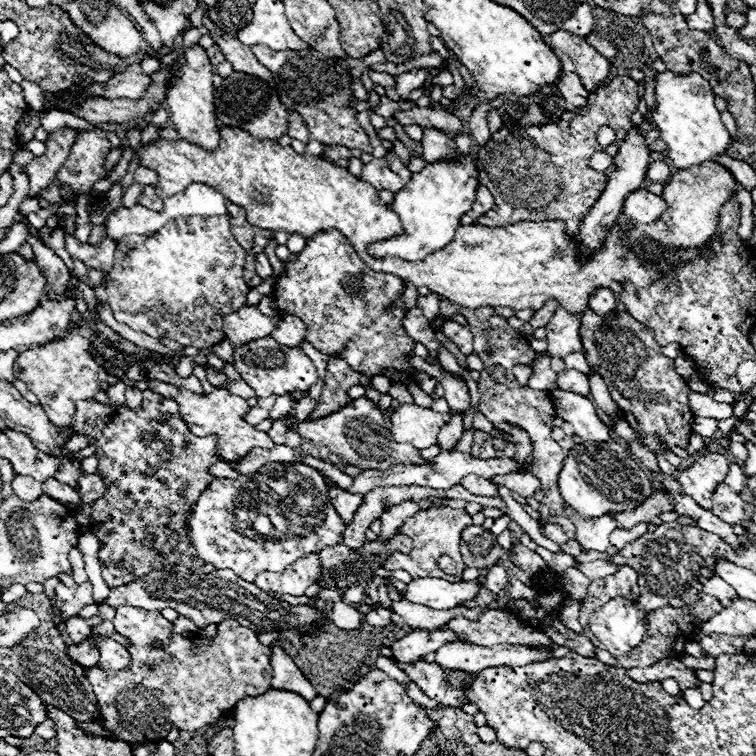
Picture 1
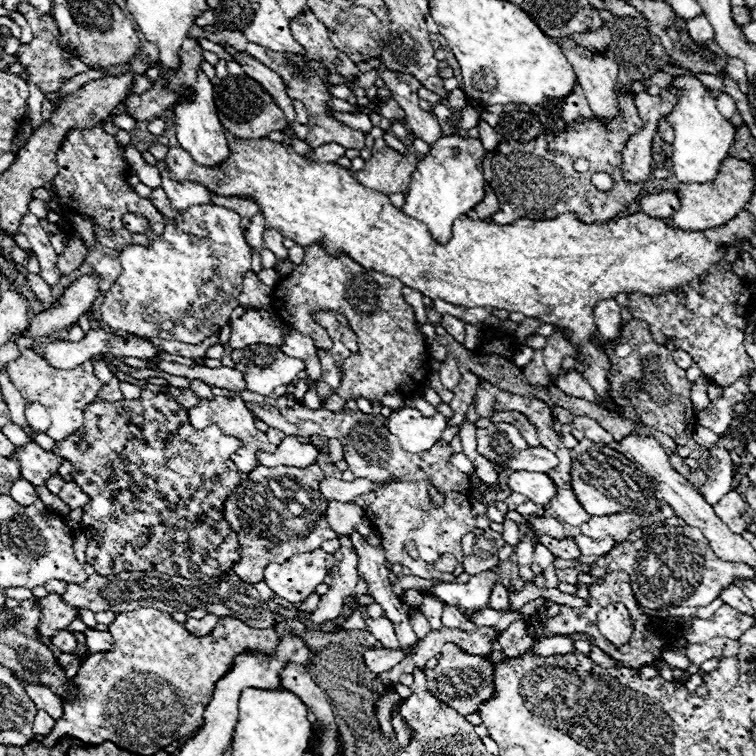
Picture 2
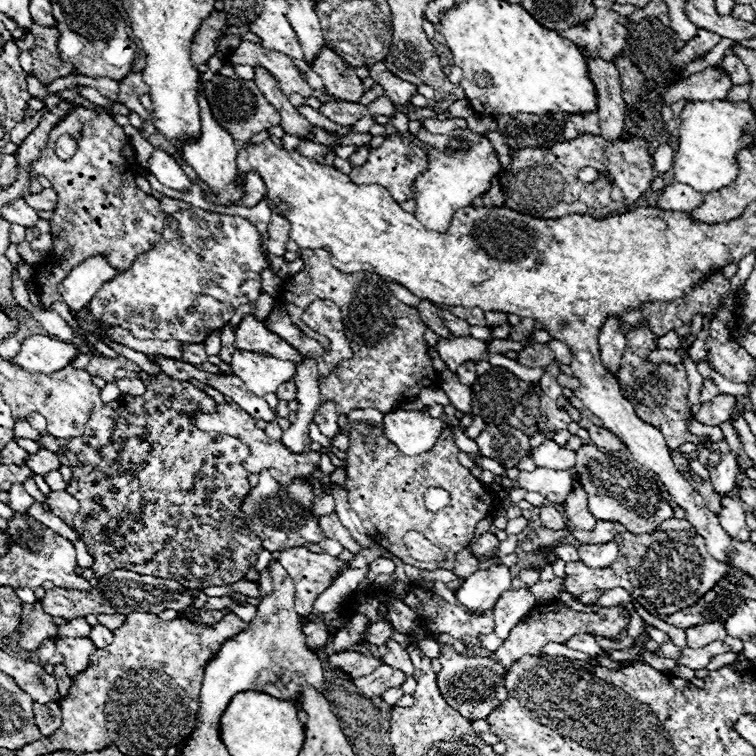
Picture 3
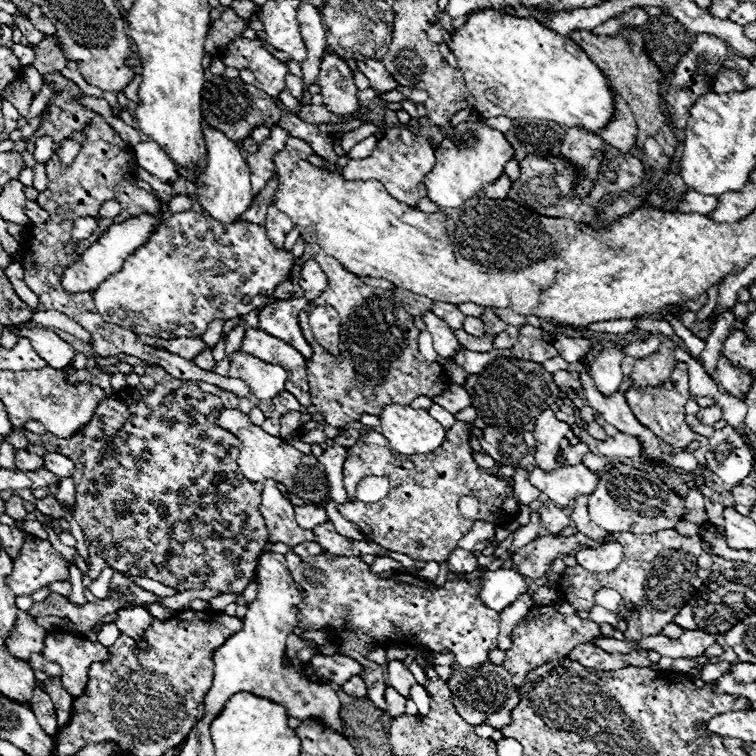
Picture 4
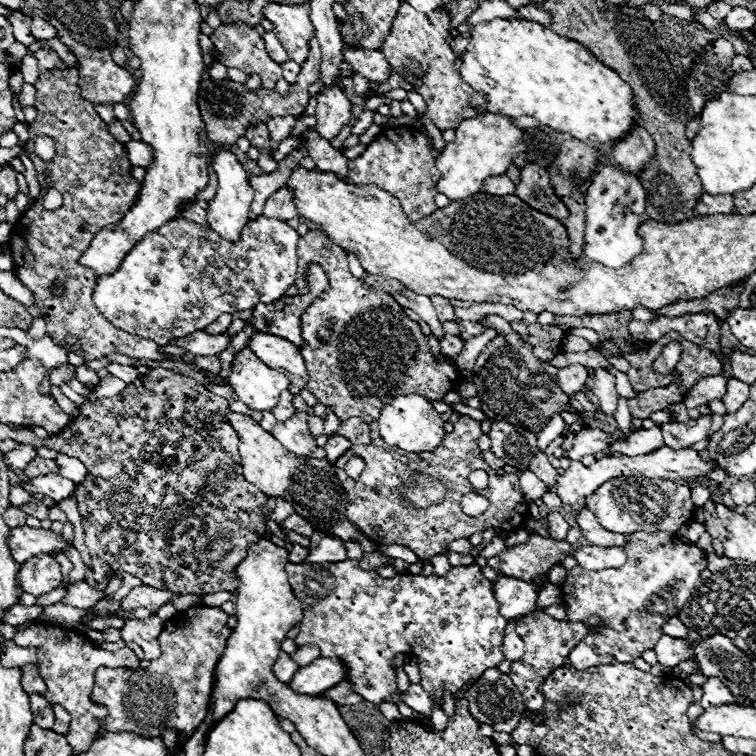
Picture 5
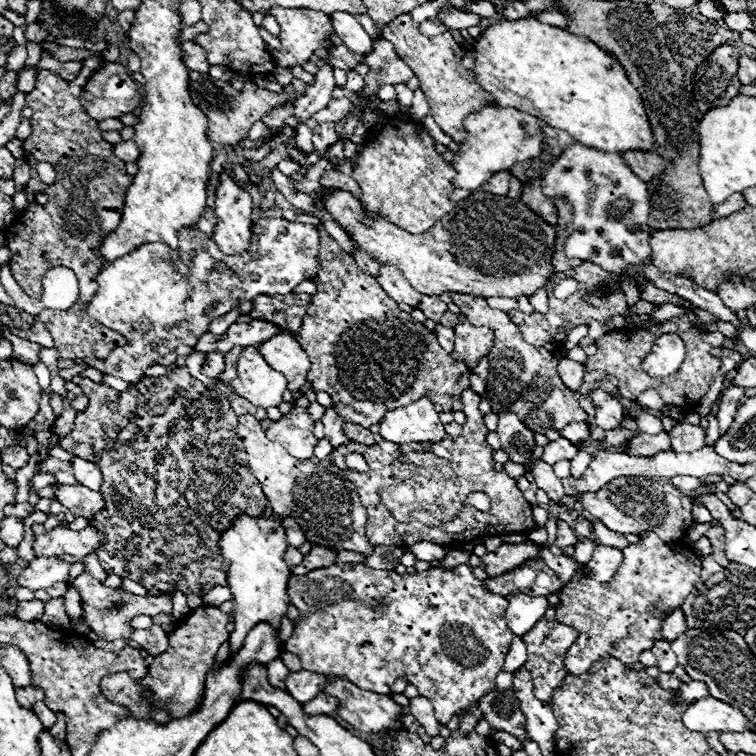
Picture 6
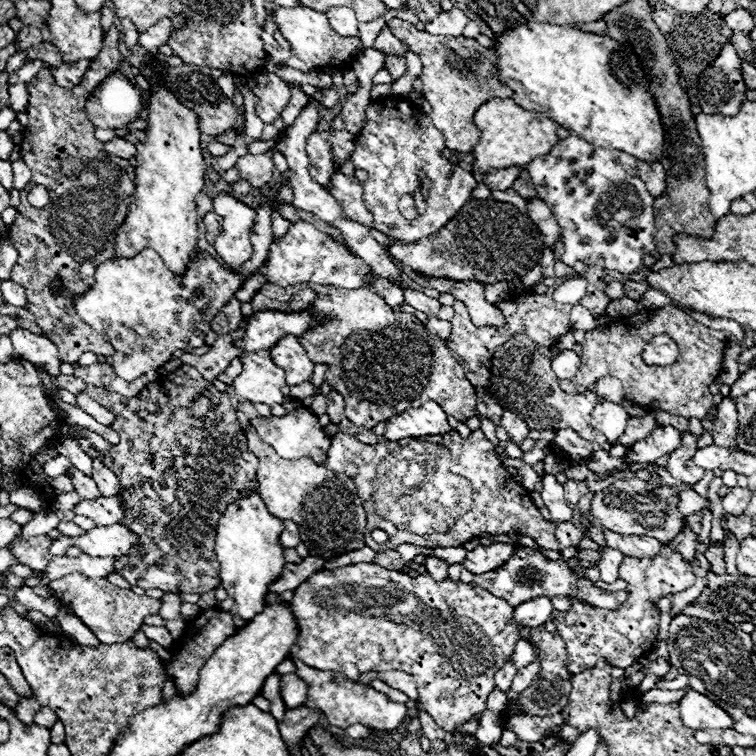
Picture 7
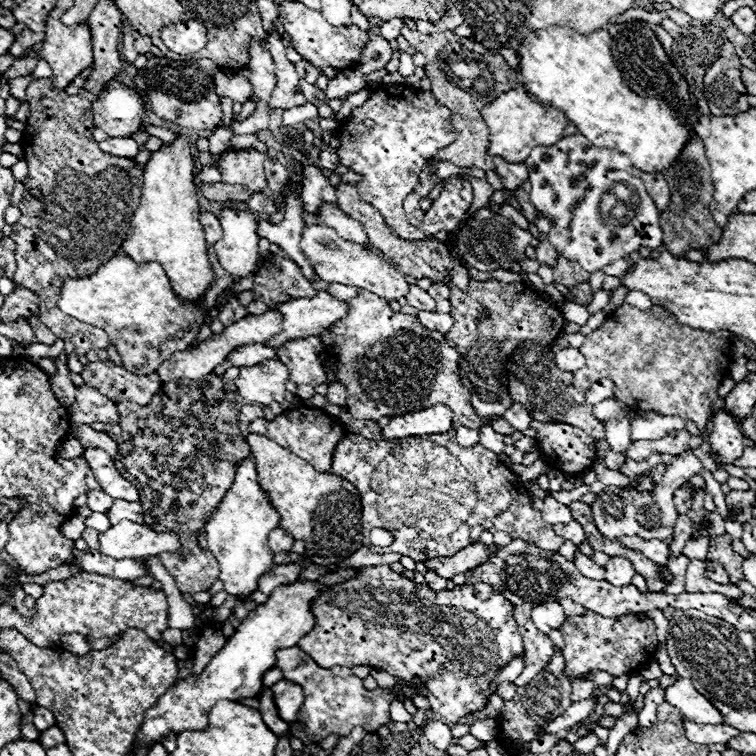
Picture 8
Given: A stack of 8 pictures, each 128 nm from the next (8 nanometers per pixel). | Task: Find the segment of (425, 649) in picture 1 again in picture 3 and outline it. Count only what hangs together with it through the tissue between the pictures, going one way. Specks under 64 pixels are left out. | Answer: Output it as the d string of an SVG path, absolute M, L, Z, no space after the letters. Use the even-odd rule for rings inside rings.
M340 652L340 654L330 654L328 656L328 666L330 670L342 670L346 672L352 680L366 676L368 672L374 672L382 662L376 660L372 654L360 654L360 652Z

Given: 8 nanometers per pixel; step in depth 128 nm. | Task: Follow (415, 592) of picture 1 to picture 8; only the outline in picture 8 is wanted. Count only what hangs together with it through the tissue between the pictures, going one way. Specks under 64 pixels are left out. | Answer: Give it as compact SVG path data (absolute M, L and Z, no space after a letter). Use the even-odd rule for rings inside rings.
M558 602L540 604L540 608L532 610L532 620L540 631L547 634L552 629L560 629L562 622L566 620L566 614ZM518 656L518 658L514 658L492 682L490 682L490 692L488 692L488 696L492 696L492 694L496 694L496 688L500 686L500 684L504 684L504 682L514 682L518 676L520 676L520 672L522 672L522 668L524 668L524 660L522 660L524 656Z

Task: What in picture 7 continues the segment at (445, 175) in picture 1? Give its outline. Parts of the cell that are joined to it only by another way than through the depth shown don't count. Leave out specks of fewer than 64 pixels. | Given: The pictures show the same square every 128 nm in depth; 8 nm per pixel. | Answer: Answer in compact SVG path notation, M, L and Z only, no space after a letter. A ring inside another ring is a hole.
M496 98L488 100L488 104L482 104L476 110L476 126L482 130L480 144L472 150L476 164L480 172L488 172L488 168L508 168L508 166L524 166L528 160L534 160L536 156L544 156L550 152L554 144L558 144L556 128L558 124L548 118L544 112L530 112L518 106L512 98Z

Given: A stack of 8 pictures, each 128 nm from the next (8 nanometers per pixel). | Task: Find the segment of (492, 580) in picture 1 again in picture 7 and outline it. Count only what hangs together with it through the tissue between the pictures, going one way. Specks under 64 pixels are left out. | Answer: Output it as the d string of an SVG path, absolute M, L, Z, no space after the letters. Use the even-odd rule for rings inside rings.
M504 664L504 668L500 668L500 672L496 672L496 688L498 690L502 690L502 692L508 692L510 690L510 686L512 686L512 678L516 676L516 668L514 668L514 664Z

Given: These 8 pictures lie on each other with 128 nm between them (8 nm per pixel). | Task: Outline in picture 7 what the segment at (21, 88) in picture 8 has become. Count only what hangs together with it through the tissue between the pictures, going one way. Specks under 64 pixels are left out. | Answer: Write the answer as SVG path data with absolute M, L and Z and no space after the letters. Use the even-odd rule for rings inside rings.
M32 60L32 62L24 64L14 74L10 74L8 84L28 84L40 72L40 68L42 68L42 62L40 60Z

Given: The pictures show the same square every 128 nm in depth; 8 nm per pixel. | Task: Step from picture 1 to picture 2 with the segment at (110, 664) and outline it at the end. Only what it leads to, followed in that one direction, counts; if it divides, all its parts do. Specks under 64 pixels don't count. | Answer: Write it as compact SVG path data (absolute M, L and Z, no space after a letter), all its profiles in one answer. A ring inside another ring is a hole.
M86 630L86 644L88 644L90 652L106 652L106 650L112 650L114 640L112 640L108 630L104 630L104 632Z

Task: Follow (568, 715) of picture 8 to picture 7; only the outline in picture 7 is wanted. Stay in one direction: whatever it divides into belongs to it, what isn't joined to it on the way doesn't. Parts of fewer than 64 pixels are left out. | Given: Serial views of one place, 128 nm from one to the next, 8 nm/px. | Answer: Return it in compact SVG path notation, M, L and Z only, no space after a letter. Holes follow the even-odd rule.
M560 712L548 718L526 718L526 716L512 716L504 718L504 728L512 730L524 742L538 742L554 732L556 726L564 726L566 716Z

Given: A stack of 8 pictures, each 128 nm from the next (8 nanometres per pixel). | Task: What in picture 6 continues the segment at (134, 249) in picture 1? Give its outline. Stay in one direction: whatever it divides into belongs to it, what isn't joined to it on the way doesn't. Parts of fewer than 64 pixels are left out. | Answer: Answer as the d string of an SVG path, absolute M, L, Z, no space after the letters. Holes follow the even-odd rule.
M260 218L252 226L250 248L240 256L222 254L212 238L194 228L180 230L178 238L180 248L176 252L166 244L152 242L104 264L100 270L98 290L86 312L92 320L126 338L126 344L106 358L106 374L134 382L144 376L146 368L154 366L158 356L180 344L196 346L196 340L208 332L212 318L258 294L288 294L320 270L320 236L312 224Z

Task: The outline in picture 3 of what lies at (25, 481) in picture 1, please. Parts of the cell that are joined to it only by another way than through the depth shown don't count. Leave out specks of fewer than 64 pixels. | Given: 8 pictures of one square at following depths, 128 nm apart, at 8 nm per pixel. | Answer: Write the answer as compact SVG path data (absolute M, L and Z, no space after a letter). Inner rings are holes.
M14 484L14 486L8 490L8 494L10 494L8 506L10 506L14 512L22 512L22 514L24 514L24 512L34 504L34 498L24 490L22 484Z

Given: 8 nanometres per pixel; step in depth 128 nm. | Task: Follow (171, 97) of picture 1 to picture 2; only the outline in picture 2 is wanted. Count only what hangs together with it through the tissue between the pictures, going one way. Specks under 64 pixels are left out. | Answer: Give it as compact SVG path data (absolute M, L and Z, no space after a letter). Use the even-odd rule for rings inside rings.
M198 72L196 84L192 86L194 92L194 102L180 102L174 108L176 114L176 138L178 144L194 158L196 164L200 166L220 166L228 156L230 156L230 148L228 148L228 136L224 126L220 124L218 116L216 116L216 104L214 104L214 96L212 96L212 84L208 80L208 76L204 72Z

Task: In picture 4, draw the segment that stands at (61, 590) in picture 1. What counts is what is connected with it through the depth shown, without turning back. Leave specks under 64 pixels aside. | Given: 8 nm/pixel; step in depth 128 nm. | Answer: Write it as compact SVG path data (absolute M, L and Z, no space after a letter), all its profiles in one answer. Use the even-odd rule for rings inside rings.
M20 610L16 628L10 632L10 636L6 640L8 652L18 660L28 660L30 654L42 652L44 636L46 636L46 630L40 628L32 616L28 616L26 612Z

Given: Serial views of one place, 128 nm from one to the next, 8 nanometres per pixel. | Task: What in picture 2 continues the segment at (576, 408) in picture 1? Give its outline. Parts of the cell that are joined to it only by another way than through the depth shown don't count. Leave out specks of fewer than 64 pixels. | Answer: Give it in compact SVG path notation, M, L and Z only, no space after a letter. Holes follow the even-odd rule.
M576 416L576 418L572 420L572 424L574 424L574 428L578 428L580 432L584 432L584 436L586 436L588 440L592 440L592 442L596 442L596 444L600 444L600 446L608 446L608 444L614 440L610 432L606 432L596 420L592 420L592 418L588 418L588 416Z

